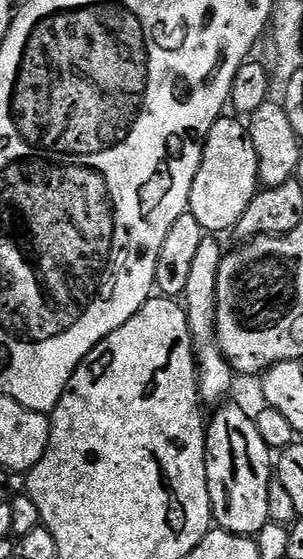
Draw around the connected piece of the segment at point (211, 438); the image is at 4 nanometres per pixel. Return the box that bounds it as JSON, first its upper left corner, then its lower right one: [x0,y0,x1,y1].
[205,405,273,537]

